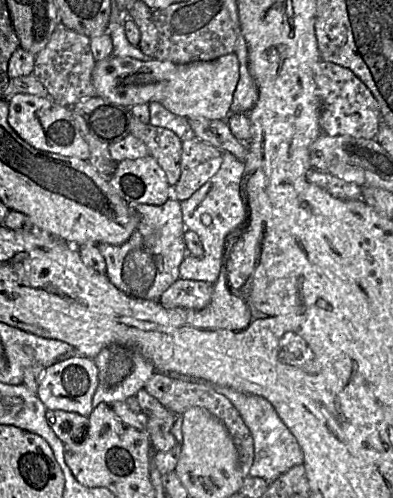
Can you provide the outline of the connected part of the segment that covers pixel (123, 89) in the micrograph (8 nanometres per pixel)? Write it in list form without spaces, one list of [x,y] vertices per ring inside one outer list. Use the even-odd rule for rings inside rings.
[[[232,52],[206,62],[176,64],[155,58],[141,61],[130,57],[110,57],[95,62],[92,83],[97,97],[119,106],[131,108],[158,102],[175,115],[224,120],[232,115],[230,108],[240,78],[240,64]]]

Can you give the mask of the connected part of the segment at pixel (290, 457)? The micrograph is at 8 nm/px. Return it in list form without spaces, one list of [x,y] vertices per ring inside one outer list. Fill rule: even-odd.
[[[214,384],[211,387],[232,402],[250,430],[254,441],[254,460],[248,476],[260,477],[273,482],[292,467],[303,464],[304,455],[297,439],[268,400],[261,396],[245,394]]]

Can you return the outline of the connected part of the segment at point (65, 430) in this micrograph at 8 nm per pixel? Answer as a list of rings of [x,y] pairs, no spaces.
[[[47,409],[45,417],[63,443],[82,441],[88,429],[88,417],[75,412]]]

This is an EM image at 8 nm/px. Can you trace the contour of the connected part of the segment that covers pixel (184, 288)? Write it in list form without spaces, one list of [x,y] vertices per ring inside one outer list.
[[[179,278],[162,293],[159,302],[166,308],[201,310],[209,305],[212,294],[213,284]]]

